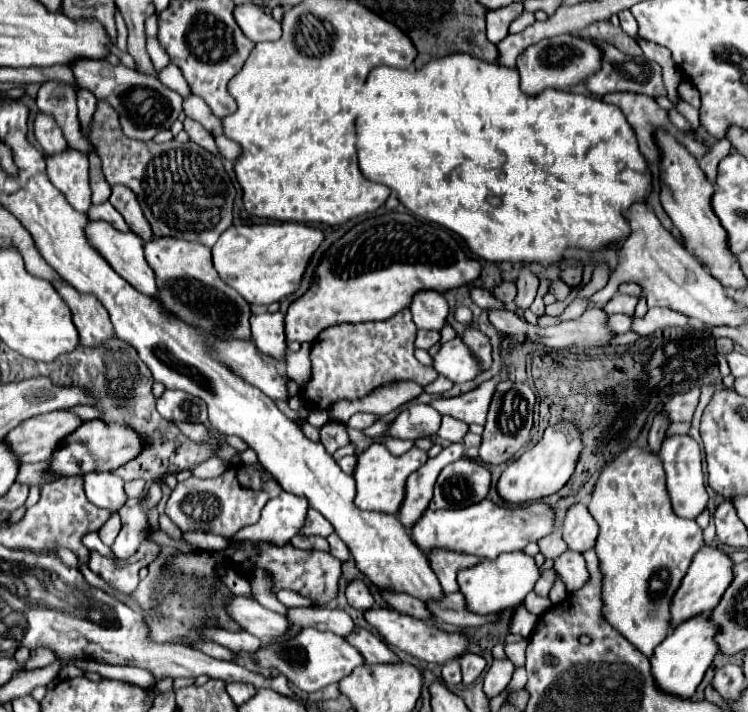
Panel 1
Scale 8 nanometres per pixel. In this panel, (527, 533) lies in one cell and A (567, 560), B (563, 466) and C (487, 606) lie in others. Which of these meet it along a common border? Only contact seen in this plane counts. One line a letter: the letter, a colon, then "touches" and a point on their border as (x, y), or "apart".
A: apart
B: touches (524, 504)
C: touches (502, 553)

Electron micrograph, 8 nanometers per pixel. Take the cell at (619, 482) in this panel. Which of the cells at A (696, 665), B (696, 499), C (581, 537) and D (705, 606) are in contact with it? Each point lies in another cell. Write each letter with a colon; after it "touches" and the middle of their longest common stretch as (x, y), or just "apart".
A: touches (659, 642)
B: touches (667, 492)
C: touches (595, 521)
D: touches (677, 588)

